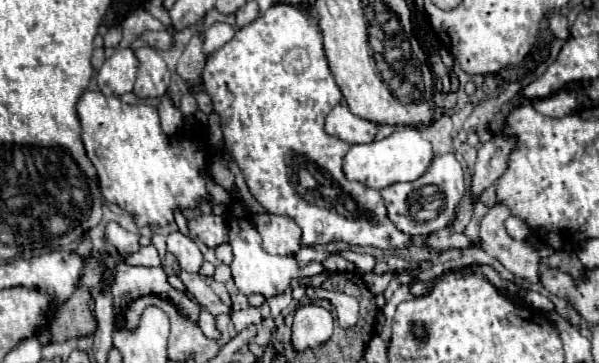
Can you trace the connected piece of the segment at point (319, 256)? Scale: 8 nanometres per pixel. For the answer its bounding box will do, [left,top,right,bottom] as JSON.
[297,247,331,263]

